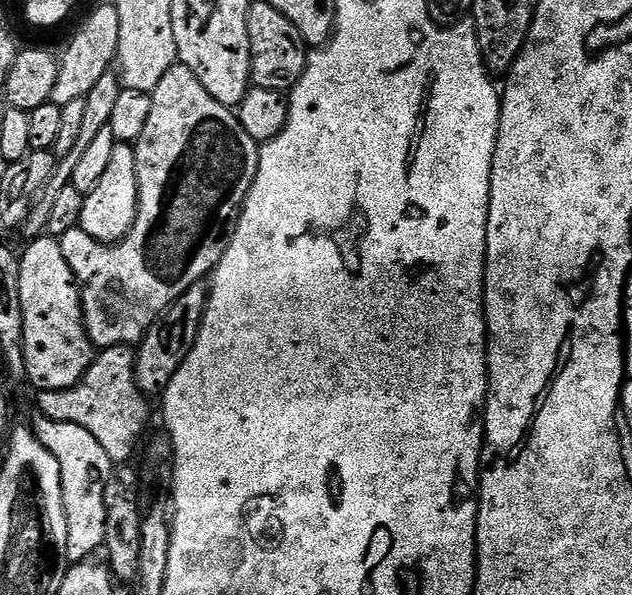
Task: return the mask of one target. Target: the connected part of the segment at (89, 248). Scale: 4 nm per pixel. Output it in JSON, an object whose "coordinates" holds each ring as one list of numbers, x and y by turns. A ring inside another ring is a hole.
{"coordinates":[[177,64,165,72,155,90,150,91,151,111,149,120,145,124,145,132,141,132,139,141,134,143,135,150,135,178,137,183,137,209,135,212,135,223,133,228,125,237,114,244,98,242,93,240,85,231,78,228,70,230,58,239,59,247,69,268,75,273,75,281,81,287,81,301,83,303,83,325,87,328,87,337,90,338,92,347,100,351,108,350,114,346,134,347,146,337,148,330,160,321,178,298,193,288,194,285,202,283,218,266,227,250,228,241,233,233,233,227,238,219,240,210,243,209,243,202,247,198,247,193,251,191,251,186,255,182,255,177,259,171,259,151,260,147,244,130,239,129,239,119,228,107,222,106,197,80,197,76,188,66]]}

